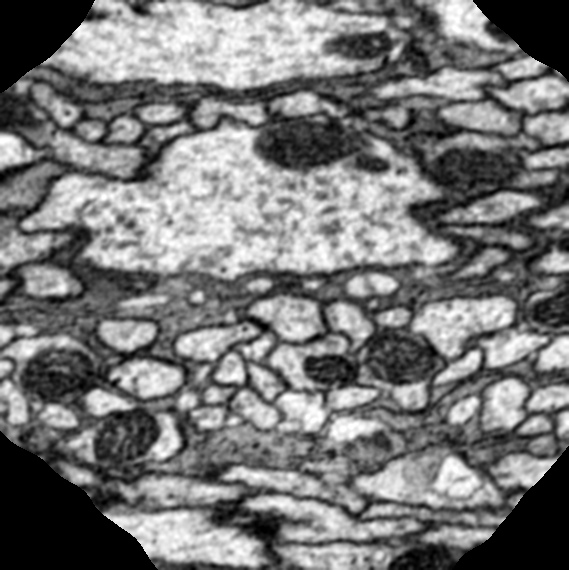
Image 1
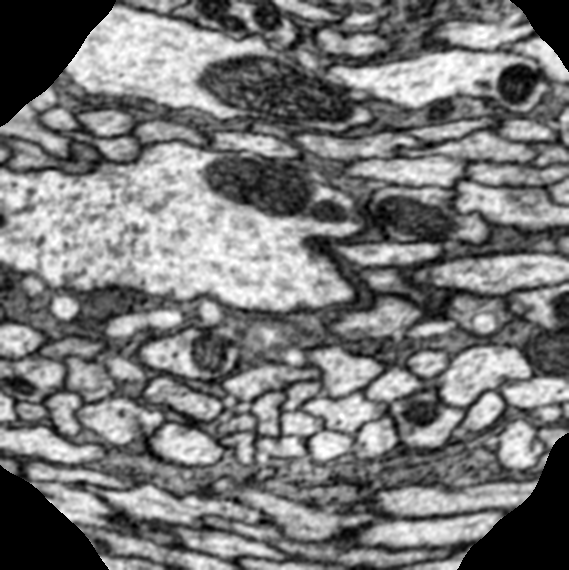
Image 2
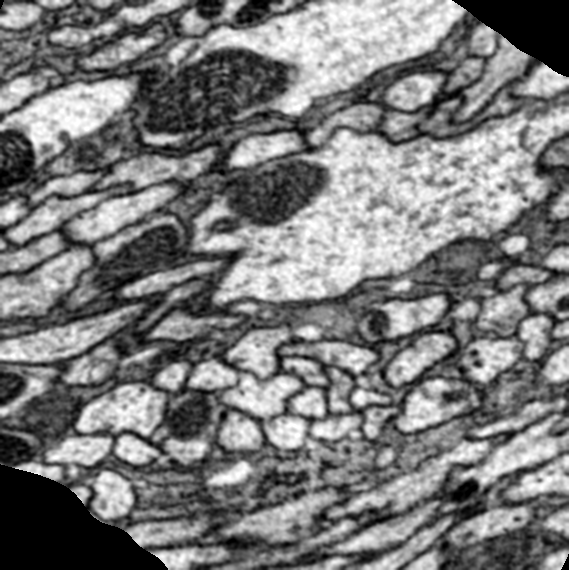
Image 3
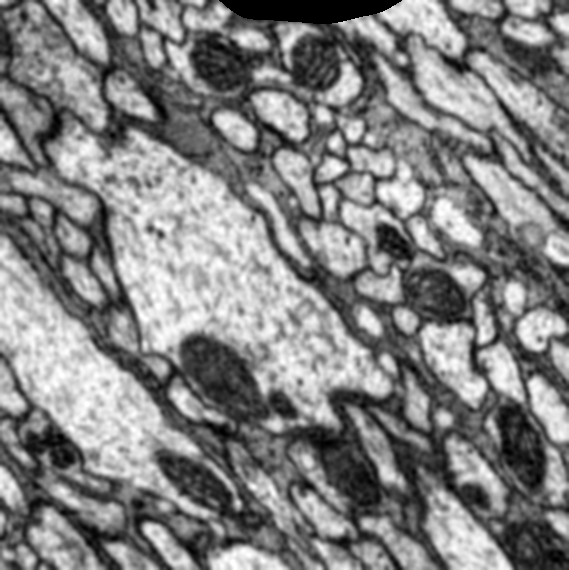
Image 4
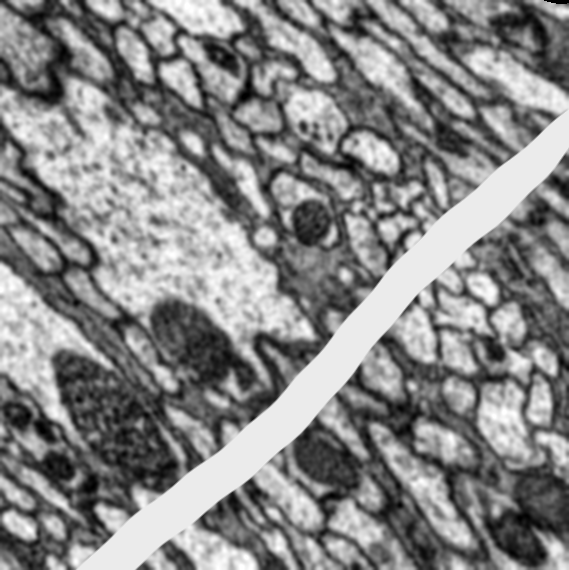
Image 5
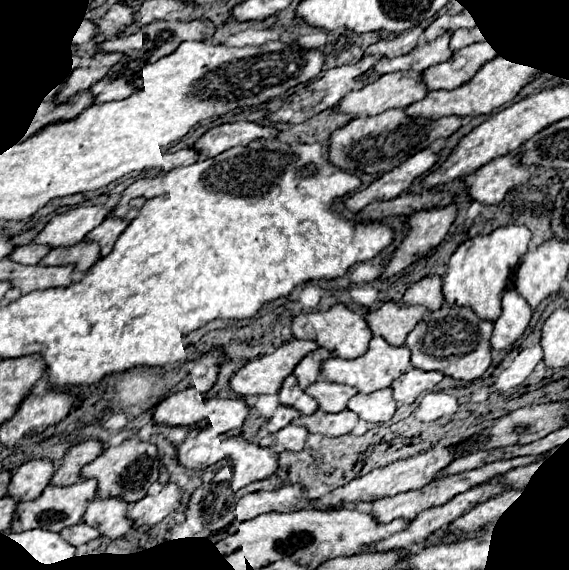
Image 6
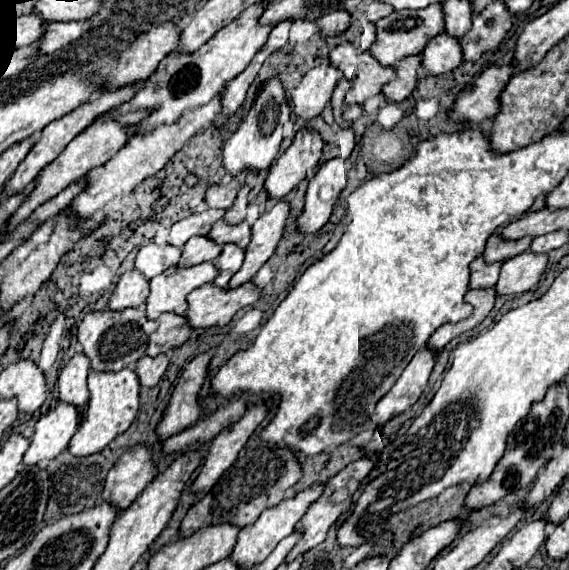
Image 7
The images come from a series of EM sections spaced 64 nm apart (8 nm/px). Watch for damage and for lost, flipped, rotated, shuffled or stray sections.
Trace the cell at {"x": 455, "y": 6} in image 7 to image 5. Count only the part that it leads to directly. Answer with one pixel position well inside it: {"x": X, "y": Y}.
{"x": 158, "y": 32}

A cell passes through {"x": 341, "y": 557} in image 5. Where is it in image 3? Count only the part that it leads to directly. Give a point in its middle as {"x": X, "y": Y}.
{"x": 35, "y": 251}

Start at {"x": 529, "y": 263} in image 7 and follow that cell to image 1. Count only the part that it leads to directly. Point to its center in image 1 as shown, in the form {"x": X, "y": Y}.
{"x": 171, "y": 112}

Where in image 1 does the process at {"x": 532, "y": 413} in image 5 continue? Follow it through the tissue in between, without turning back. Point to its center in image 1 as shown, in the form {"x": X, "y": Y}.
{"x": 468, "y": 363}

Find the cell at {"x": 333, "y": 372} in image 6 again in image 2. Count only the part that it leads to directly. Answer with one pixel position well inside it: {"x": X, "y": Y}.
{"x": 348, "y": 412}

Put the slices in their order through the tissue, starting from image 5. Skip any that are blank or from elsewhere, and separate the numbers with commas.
5, 2, 3, 7, 6, 4, 1

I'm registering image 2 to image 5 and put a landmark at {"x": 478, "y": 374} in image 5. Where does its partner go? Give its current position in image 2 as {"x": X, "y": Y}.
{"x": 432, "y": 387}

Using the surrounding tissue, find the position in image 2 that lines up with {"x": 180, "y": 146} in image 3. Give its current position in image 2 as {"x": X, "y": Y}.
{"x": 344, "y": 135}

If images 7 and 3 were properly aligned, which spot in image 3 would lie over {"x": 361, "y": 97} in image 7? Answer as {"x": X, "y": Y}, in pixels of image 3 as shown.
{"x": 492, "y": 299}

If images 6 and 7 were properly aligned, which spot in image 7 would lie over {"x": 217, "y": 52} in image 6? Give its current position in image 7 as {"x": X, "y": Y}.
{"x": 445, "y": 487}

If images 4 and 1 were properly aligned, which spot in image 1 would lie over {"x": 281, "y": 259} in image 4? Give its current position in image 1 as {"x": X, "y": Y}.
{"x": 270, "y": 266}

